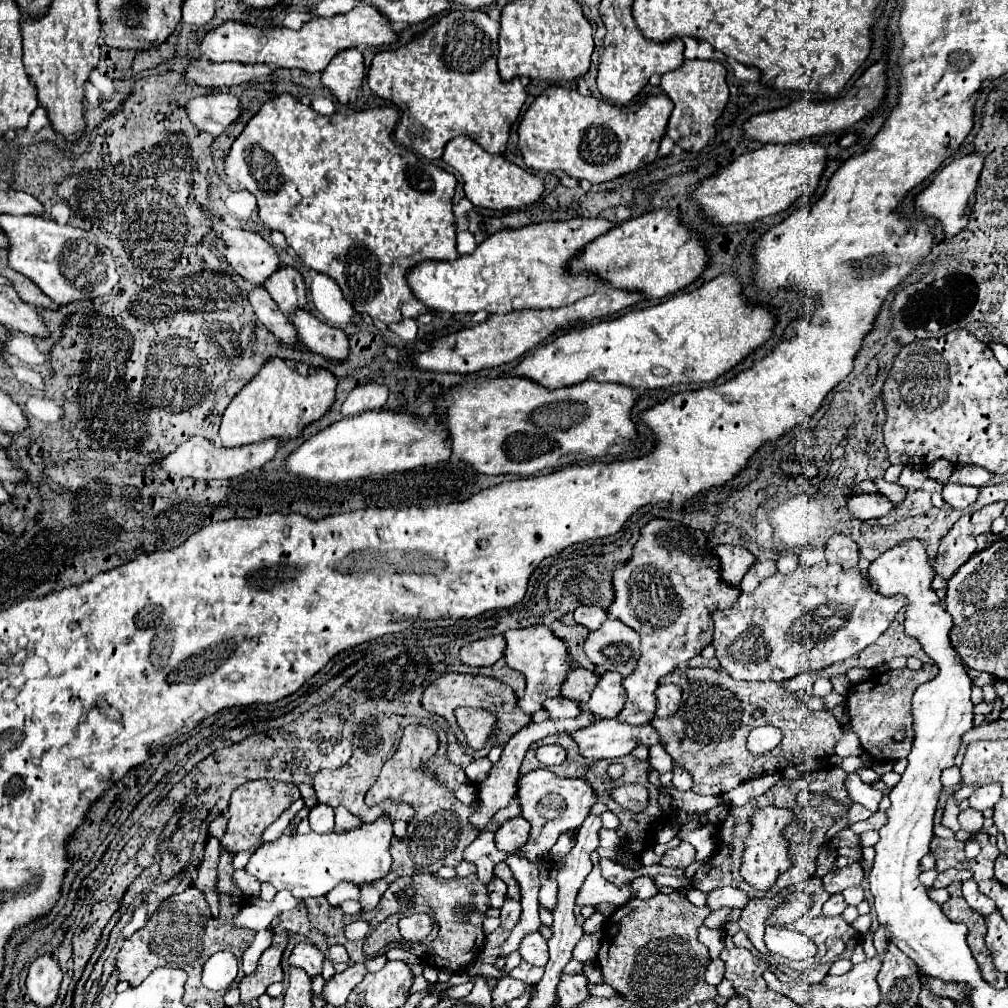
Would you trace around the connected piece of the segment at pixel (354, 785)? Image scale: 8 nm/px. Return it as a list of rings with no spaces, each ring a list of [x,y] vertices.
[[[379,714],[369,718],[353,736],[353,754],[349,762],[337,770],[321,770],[313,776],[313,788],[317,792],[319,804],[327,804],[331,808],[345,806],[351,814],[359,816],[363,822],[371,822],[373,818],[381,816],[385,810],[381,804],[367,808],[365,806],[365,794],[373,786],[383,768],[383,762],[387,762],[393,752],[397,750],[397,742],[401,742],[403,728],[409,724],[427,724],[433,726],[429,718],[417,718],[417,716],[399,716],[399,714]]]

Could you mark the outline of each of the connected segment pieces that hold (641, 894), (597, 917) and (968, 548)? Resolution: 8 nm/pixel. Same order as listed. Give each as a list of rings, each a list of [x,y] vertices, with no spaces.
[[[645,876],[635,878],[631,882],[631,886],[637,888],[637,898],[641,898],[641,900],[649,900],[649,898],[653,898],[653,896],[659,894],[659,890],[655,888],[655,884],[649,878],[645,878]]]
[[[595,912],[591,918],[585,920],[583,930],[585,932],[599,932],[599,930],[603,930],[603,924],[605,924],[605,916],[599,914],[599,912]]]
[[[995,502],[983,506],[973,514],[967,514],[967,518],[959,518],[953,528],[943,536],[937,548],[937,556],[929,562],[933,566],[933,572],[937,576],[951,578],[959,570],[959,566],[977,552],[975,538],[991,530],[993,520],[1003,514],[1003,508],[1005,502]]]

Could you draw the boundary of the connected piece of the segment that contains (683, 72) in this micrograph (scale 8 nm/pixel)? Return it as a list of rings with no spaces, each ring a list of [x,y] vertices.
[[[685,60],[679,70],[661,76],[663,92],[673,100],[675,108],[669,118],[667,136],[685,152],[701,152],[711,138],[717,136],[715,122],[729,102],[729,88],[725,82],[725,68],[715,60]]]

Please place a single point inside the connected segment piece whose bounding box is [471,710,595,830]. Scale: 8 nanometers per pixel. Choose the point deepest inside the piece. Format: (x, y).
(500, 788)

